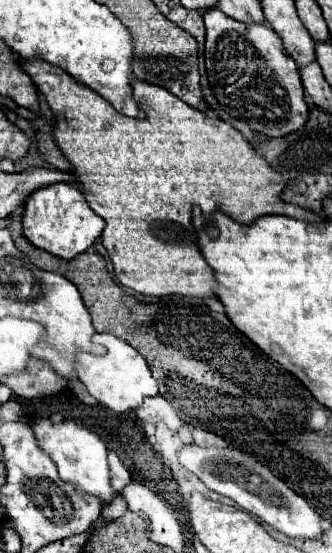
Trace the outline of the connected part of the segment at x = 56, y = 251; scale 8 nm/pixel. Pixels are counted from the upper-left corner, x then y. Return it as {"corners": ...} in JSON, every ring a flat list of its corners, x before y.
{"corners":[[57,182,49,188,41,188,41,192,33,192,33,196,25,200,21,224,23,236,33,246,49,250,53,256,63,260,73,260,77,254,89,250,105,228,105,220,89,208,83,192,65,182]]}

